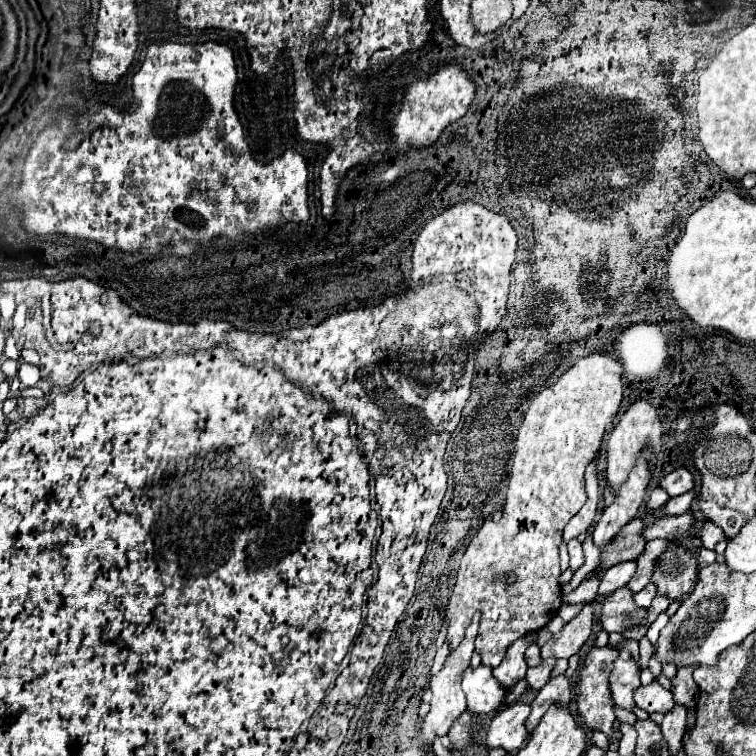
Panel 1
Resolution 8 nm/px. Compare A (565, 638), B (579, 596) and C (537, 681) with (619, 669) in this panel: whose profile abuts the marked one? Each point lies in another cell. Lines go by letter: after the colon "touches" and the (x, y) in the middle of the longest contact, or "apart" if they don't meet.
A: apart
B: apart
C: apart

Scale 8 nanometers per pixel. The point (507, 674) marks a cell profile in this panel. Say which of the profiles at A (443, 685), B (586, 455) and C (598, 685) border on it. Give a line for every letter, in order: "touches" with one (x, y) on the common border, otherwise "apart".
A: apart
B: touches (513, 642)
C: apart

